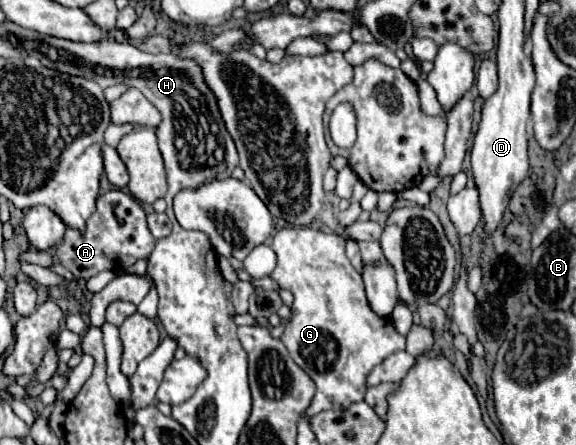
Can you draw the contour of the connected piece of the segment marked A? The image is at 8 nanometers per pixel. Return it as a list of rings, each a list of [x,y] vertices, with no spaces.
[[[111,190],[97,200],[97,210],[87,220],[85,232],[75,232],[73,228],[67,228],[63,242],[55,248],[55,258],[69,268],[75,278],[91,278],[103,270],[113,272],[125,272],[129,266],[133,266],[141,258],[149,258],[155,248],[155,238],[151,236],[147,228],[147,216],[137,204],[137,200],[121,190]]]

